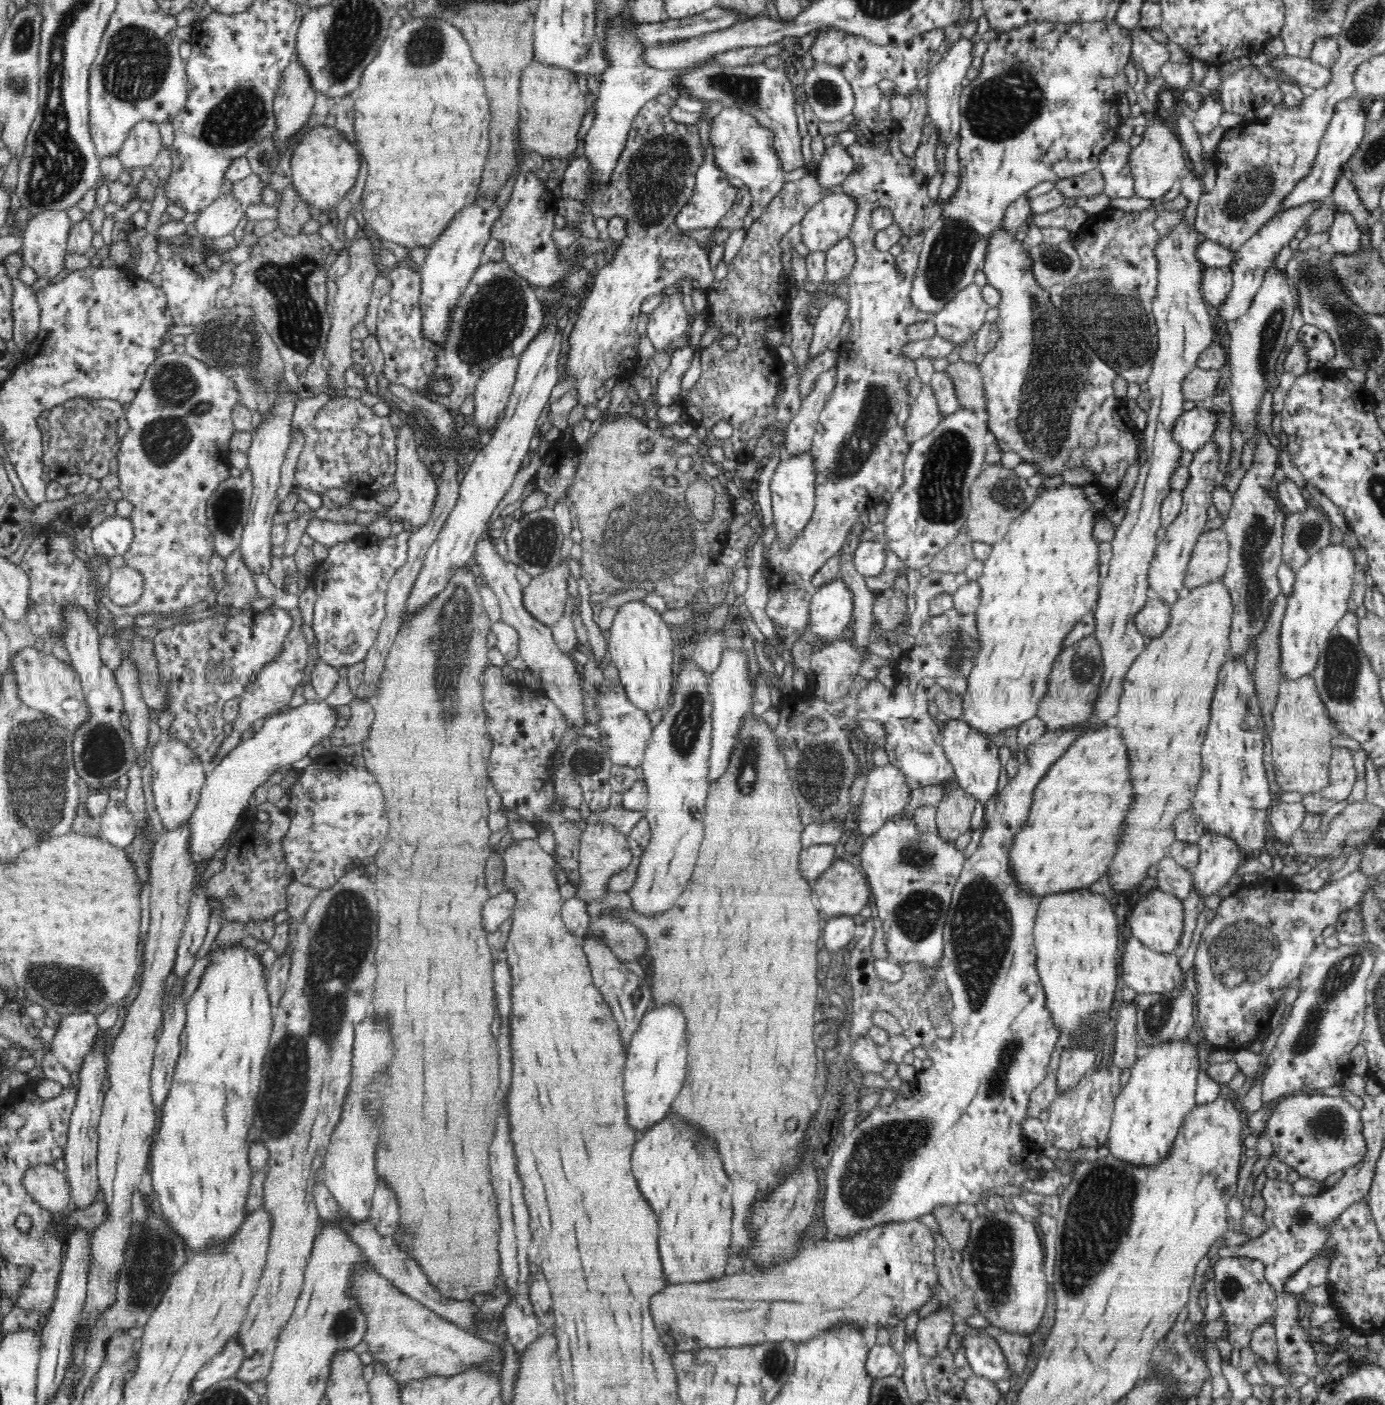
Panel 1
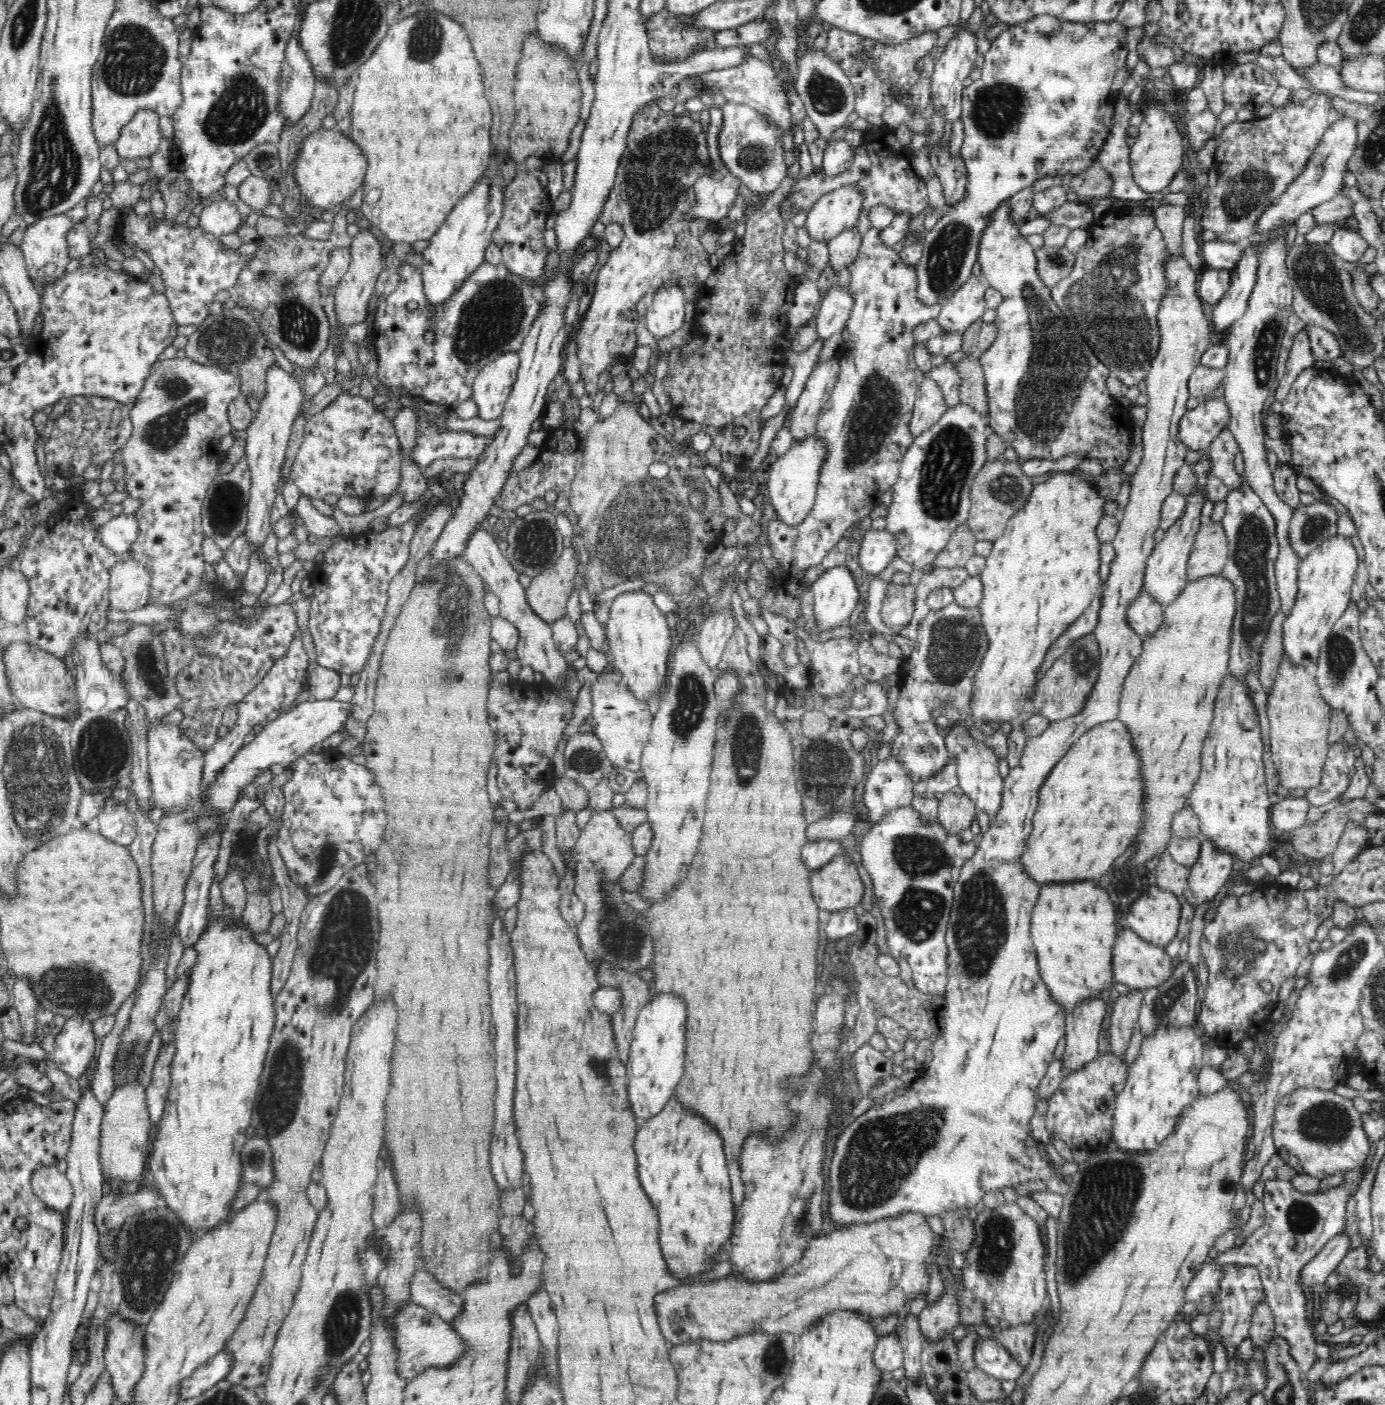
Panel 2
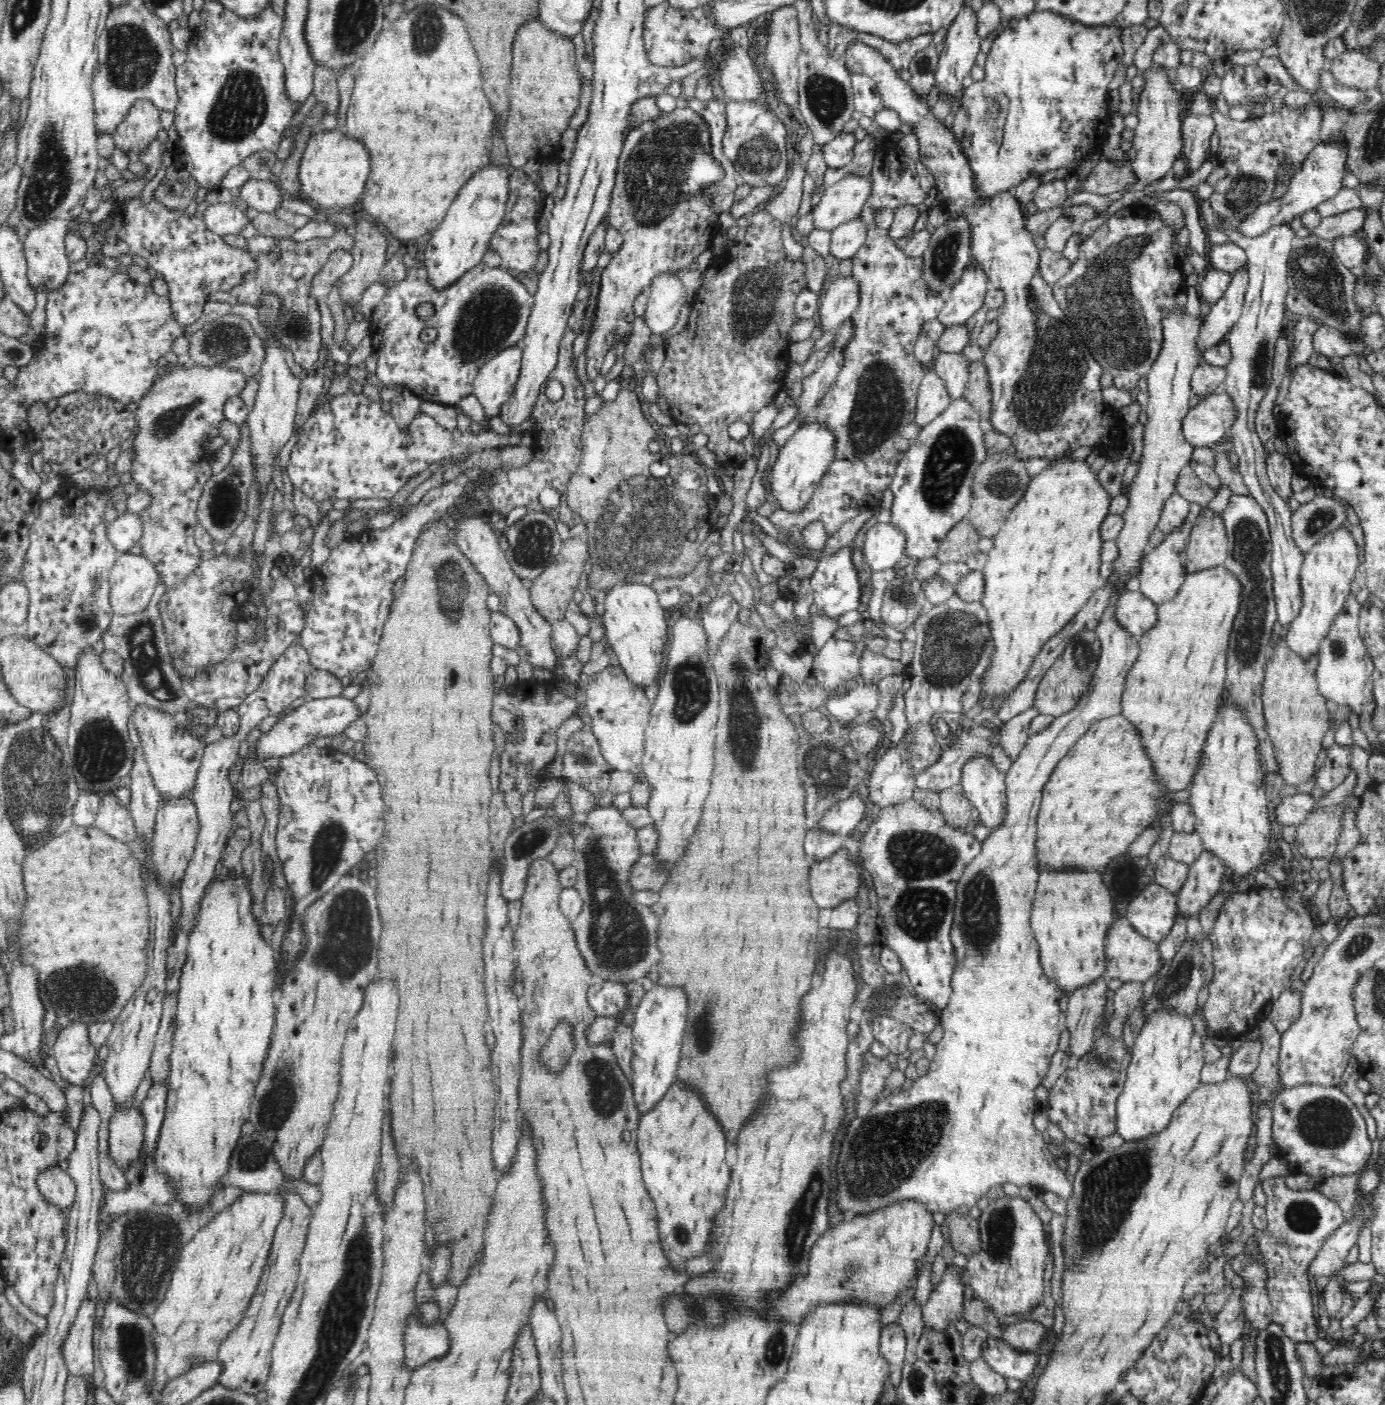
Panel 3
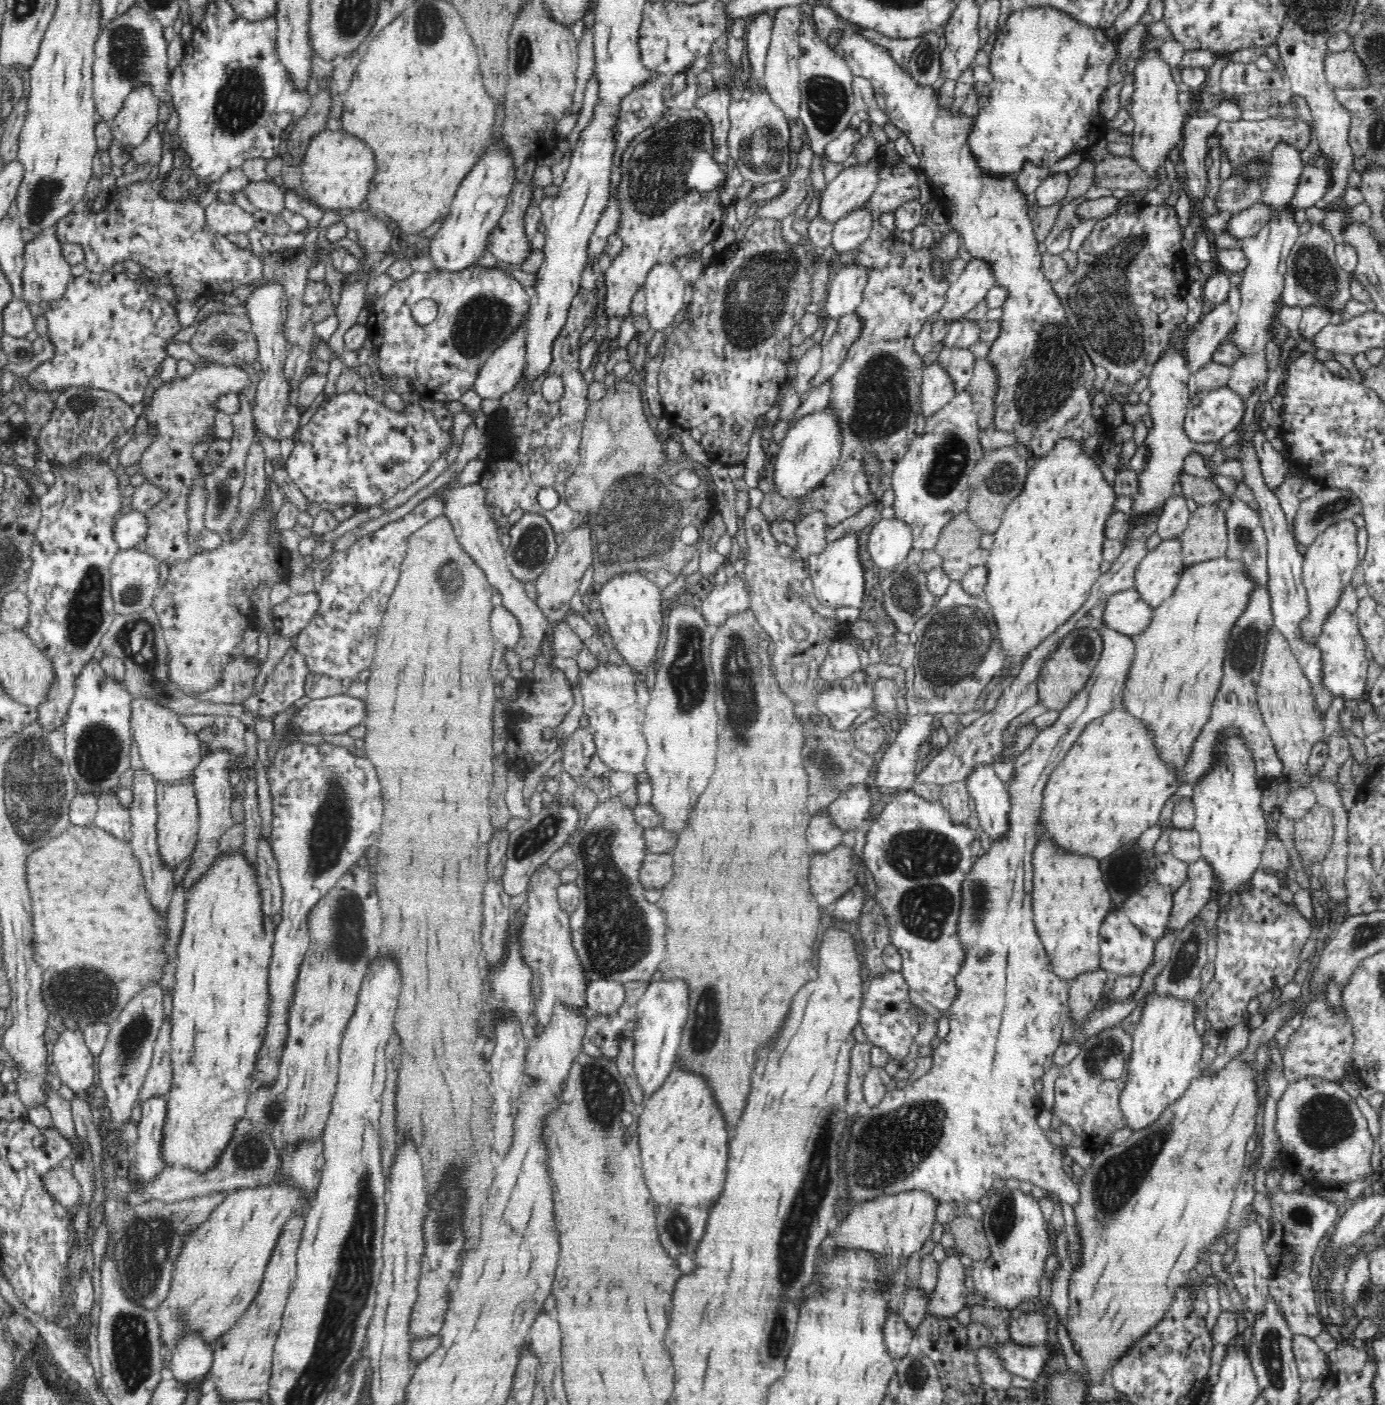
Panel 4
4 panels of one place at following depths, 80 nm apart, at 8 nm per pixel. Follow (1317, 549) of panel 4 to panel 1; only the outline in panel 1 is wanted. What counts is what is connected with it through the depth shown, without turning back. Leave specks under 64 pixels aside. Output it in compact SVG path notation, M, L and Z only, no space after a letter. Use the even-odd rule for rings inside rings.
M1328 544L1295 572L1293 592L1287 598L1286 615L1280 630L1281 678L1298 680L1300 676L1313 674L1320 653L1331 638L1332 629L1349 610L1355 573L1353 550L1343 544Z

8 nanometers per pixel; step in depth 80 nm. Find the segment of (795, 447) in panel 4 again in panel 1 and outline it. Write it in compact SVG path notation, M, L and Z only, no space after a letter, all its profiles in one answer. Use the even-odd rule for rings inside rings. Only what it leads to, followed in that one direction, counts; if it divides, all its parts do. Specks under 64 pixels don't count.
M804 451L797 455L784 456L777 465L770 481L771 504L773 510L773 523L776 529L776 540L788 550L792 546L792 540L808 524L813 515L815 505L816 469L811 451Z

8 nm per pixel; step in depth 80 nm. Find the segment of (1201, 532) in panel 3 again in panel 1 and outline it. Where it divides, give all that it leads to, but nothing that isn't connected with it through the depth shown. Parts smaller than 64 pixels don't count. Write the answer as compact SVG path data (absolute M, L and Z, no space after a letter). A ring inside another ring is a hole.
M1223 527L1202 532L1186 572L1186 589L1223 579L1229 564L1229 544Z

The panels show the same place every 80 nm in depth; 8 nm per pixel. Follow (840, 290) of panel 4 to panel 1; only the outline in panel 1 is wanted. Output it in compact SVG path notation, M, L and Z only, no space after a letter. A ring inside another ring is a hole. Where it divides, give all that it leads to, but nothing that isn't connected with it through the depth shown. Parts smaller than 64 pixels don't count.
M832 294L824 308L817 310L812 319L813 336L810 342L810 359L818 358L828 351L828 343L840 332L842 324L847 320L848 305L842 298Z

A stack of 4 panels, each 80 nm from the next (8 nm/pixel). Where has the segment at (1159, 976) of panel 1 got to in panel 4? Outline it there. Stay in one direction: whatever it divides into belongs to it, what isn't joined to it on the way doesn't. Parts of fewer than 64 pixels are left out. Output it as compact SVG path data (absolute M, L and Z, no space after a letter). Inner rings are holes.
M1119 909L1110 912L1099 928L1100 968L1112 974L1128 976L1141 974L1152 964L1156 941L1145 935Z

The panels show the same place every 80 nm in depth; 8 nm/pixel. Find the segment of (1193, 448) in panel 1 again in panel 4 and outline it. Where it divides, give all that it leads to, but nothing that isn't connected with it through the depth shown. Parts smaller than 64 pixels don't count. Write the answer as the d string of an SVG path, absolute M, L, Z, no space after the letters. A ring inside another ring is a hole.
M1218 387L1202 394L1198 405L1190 406L1183 427L1194 442L1218 442L1240 424L1245 410L1236 391Z

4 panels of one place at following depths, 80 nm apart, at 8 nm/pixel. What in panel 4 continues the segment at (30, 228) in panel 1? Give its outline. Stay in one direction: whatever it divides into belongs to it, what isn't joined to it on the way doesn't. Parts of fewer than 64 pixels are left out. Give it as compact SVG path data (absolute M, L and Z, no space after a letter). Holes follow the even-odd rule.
M57 224L36 233L31 241L25 243L24 268L21 274L23 300L46 305L50 300L62 298L71 279L68 261L63 257L62 244L57 239Z

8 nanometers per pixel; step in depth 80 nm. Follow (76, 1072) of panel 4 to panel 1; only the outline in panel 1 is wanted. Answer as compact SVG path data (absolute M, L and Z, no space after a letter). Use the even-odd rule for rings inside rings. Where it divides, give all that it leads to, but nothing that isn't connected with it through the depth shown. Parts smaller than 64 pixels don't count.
M84 1012L62 1016L52 1036L51 1052L68 1072L80 1072L98 1036L96 1016Z

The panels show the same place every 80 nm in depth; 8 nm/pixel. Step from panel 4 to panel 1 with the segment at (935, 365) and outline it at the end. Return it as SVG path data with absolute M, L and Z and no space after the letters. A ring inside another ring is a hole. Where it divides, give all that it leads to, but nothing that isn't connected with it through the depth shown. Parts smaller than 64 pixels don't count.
M924 383L911 406L908 420L905 424L905 439L912 444L938 426L942 420L938 399L934 398L934 391L930 383Z

